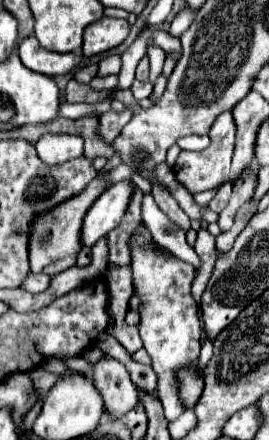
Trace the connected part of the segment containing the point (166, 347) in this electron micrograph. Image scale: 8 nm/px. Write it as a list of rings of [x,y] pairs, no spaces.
[[[144,223],[138,225],[130,243],[132,285],[134,295],[140,299],[138,329],[144,341],[144,349],[152,357],[152,367],[158,373],[158,395],[164,405],[166,419],[174,421],[184,411],[184,405],[178,397],[178,383],[174,373],[194,361],[200,355],[202,345],[202,323],[198,317],[198,305],[190,295],[190,285],[196,269],[190,263],[184,263],[168,251],[160,249]]]

